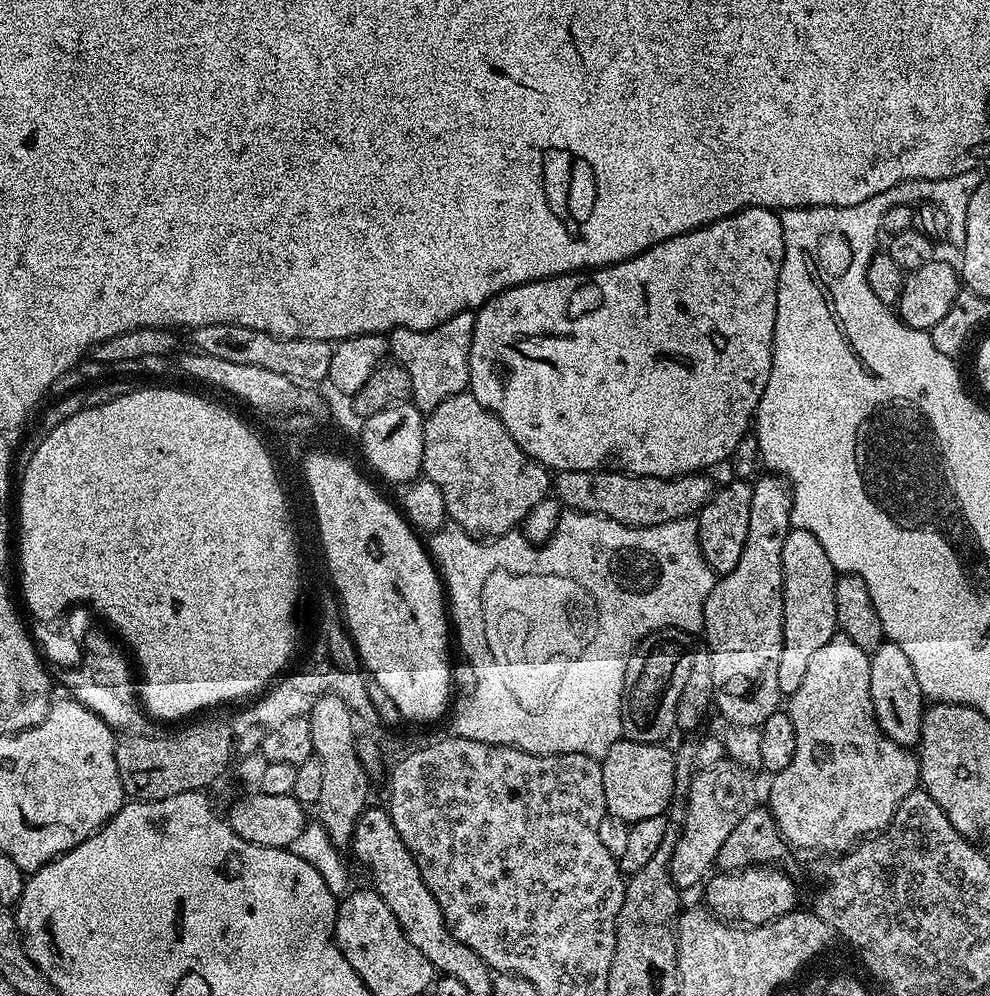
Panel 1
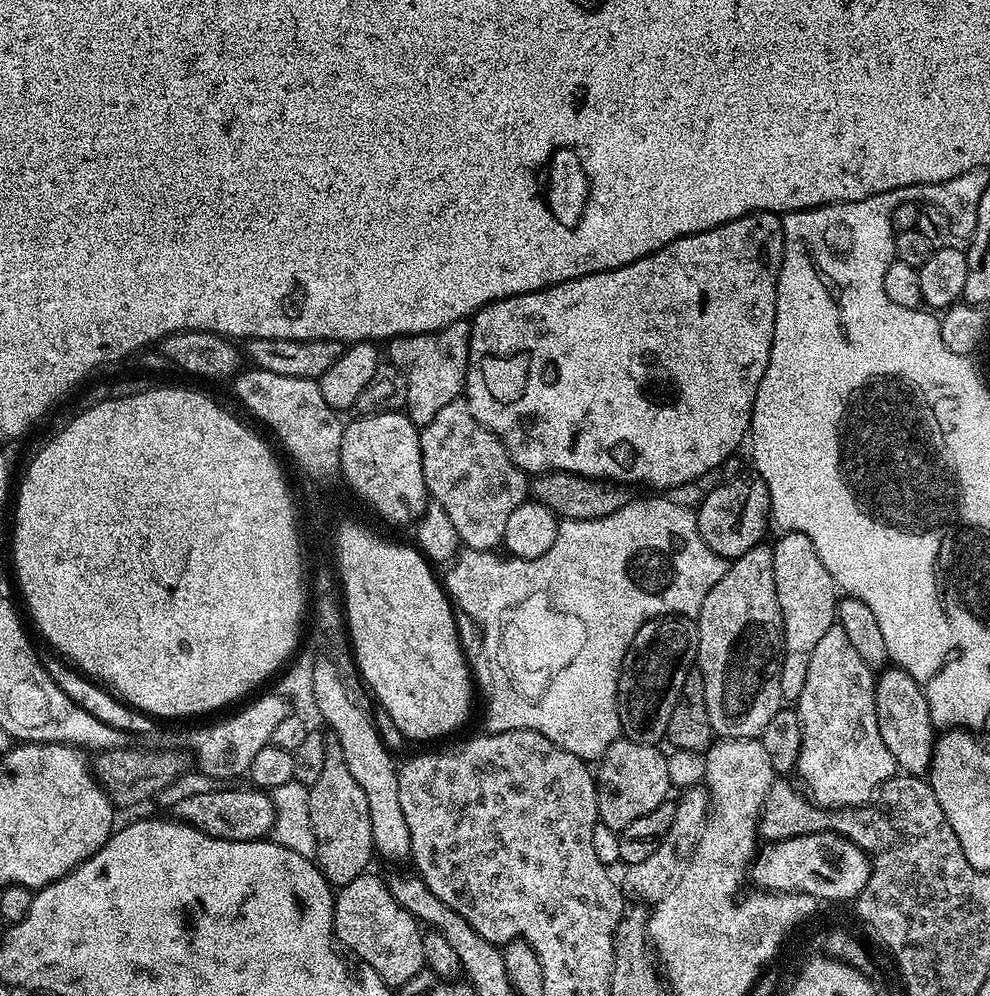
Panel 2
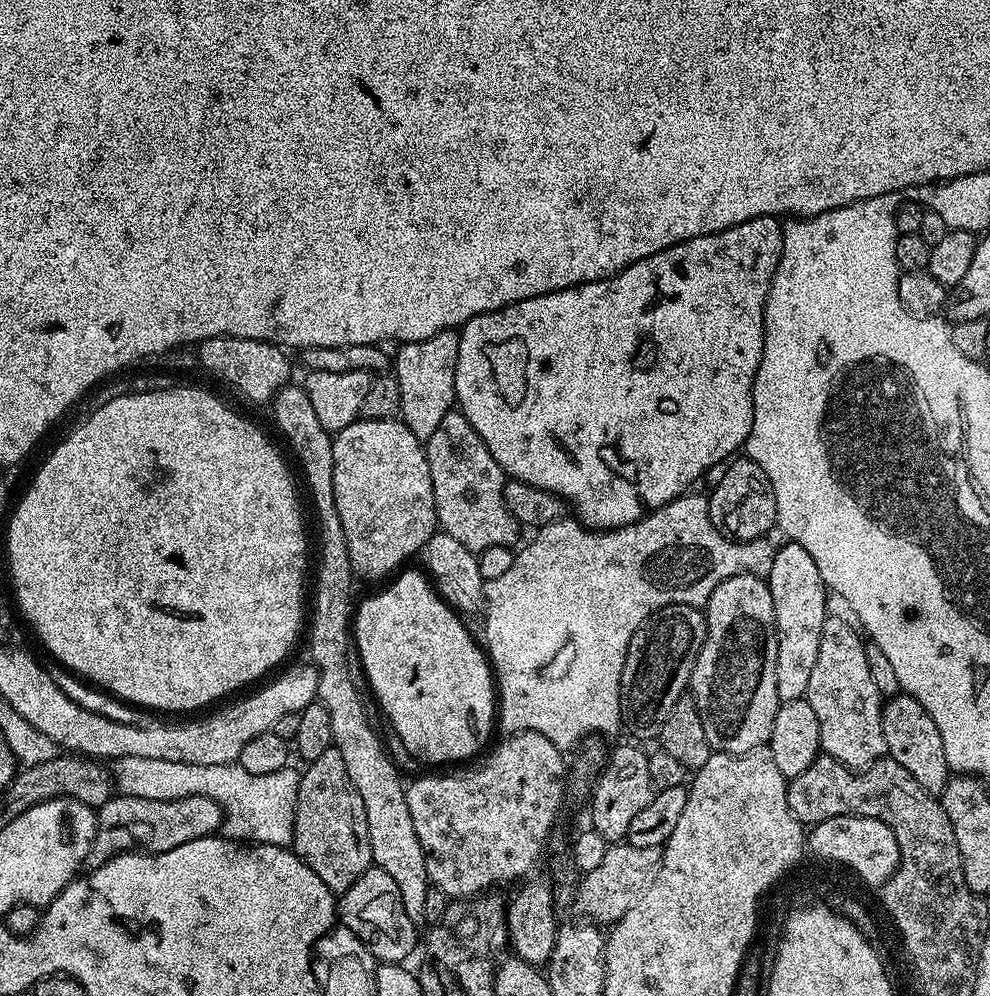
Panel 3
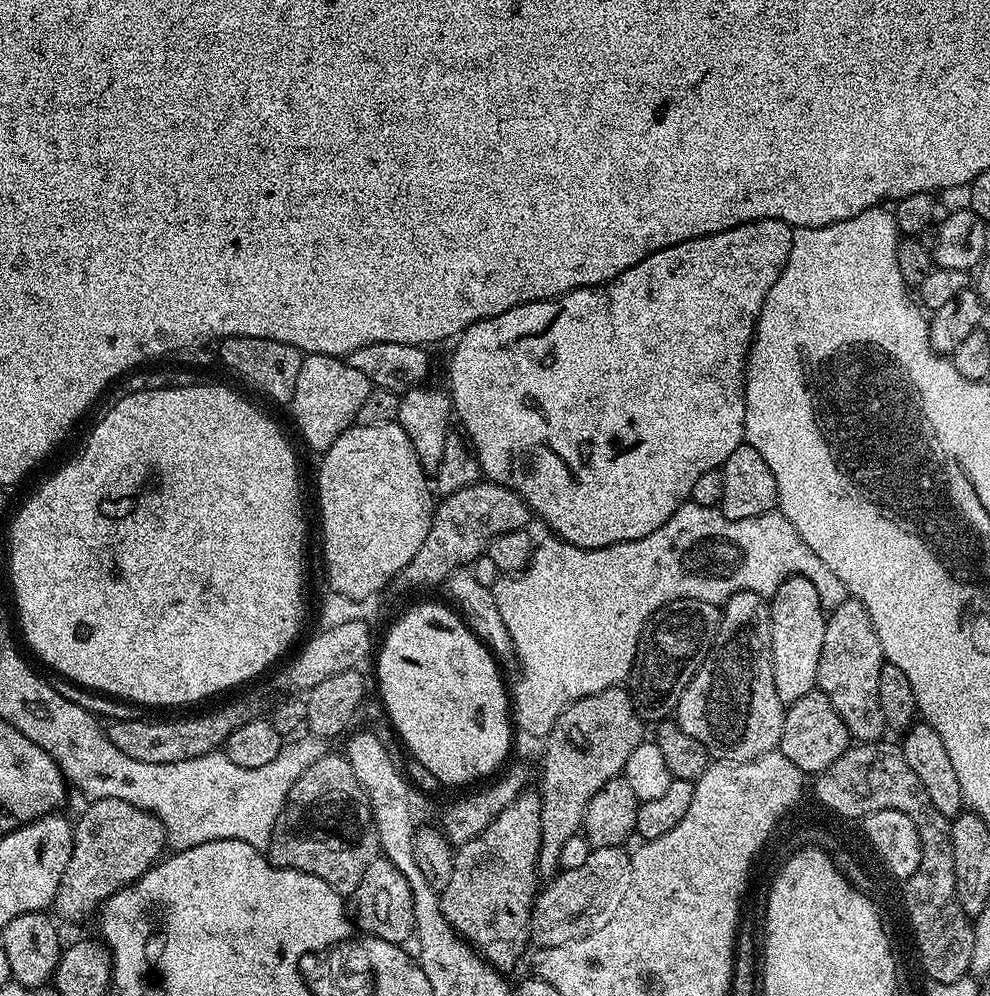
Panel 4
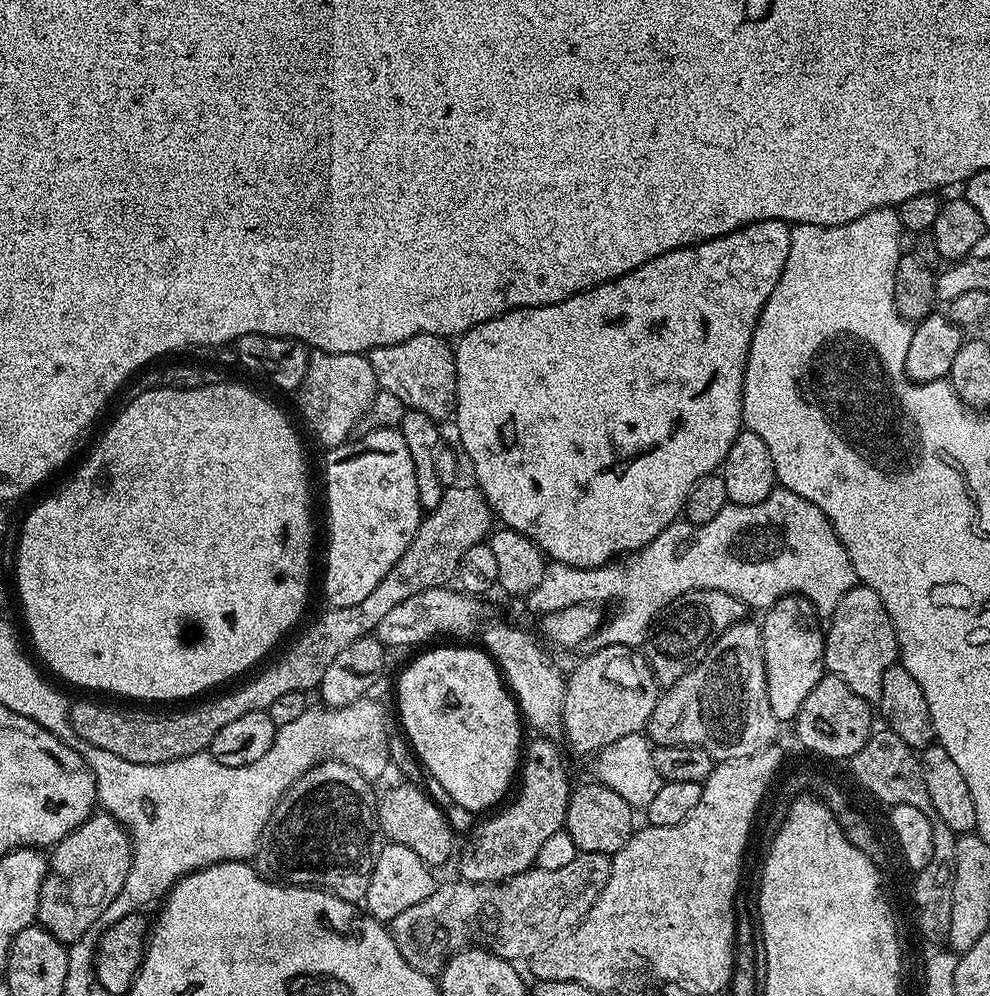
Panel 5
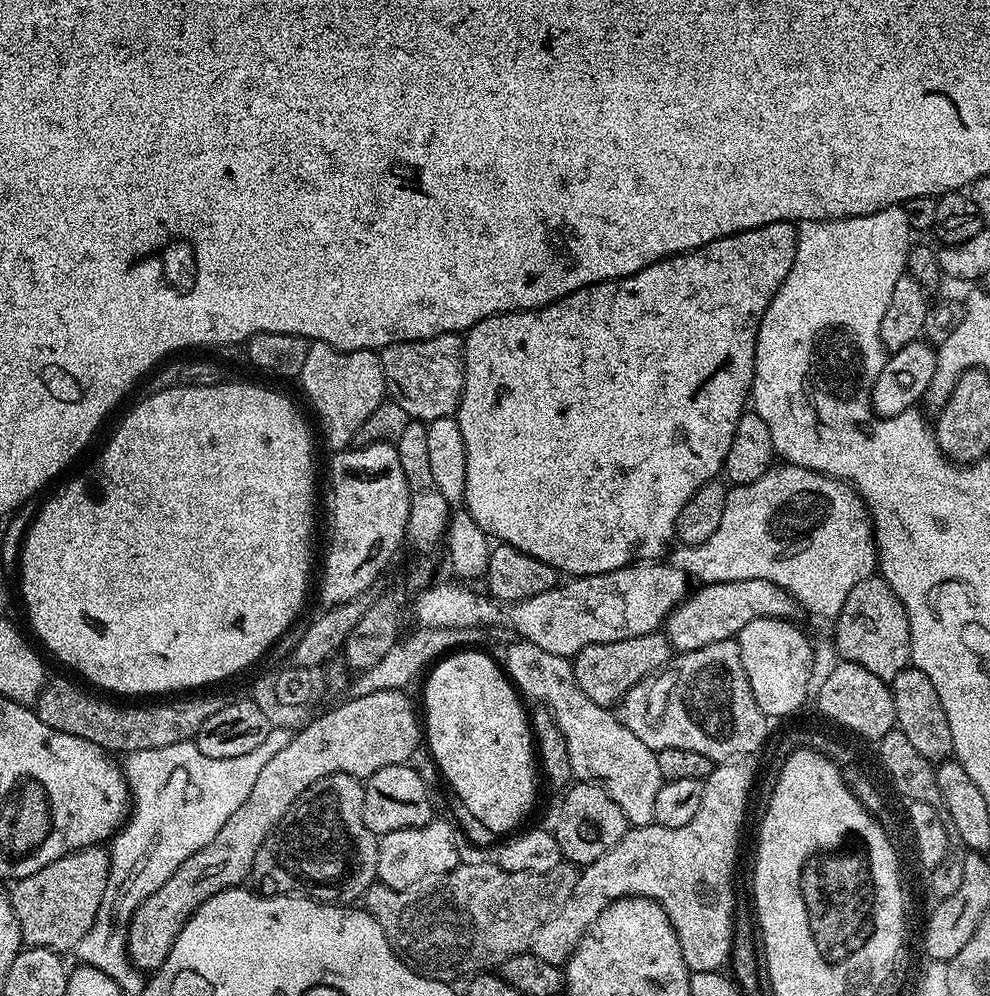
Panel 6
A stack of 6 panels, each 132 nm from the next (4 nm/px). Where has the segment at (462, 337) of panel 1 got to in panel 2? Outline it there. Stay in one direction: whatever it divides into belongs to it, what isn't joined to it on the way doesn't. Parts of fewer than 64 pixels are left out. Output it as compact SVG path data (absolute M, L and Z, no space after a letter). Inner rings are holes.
M459 320L437 332L419 332L416 336L397 336L387 345L392 355L391 363L401 369L408 387L408 406L406 414L418 426L434 422L434 416L442 406L452 400L461 399L466 388L468 378L468 336L472 332L472 325L468 320Z

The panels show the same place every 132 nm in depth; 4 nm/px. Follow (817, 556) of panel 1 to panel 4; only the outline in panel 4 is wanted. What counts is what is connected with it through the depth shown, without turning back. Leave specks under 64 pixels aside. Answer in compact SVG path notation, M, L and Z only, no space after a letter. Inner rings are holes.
M787 576L770 597L772 610L772 665L774 690L785 706L798 702L816 688L818 658L822 654L822 634L826 613L820 605L814 582L801 576Z

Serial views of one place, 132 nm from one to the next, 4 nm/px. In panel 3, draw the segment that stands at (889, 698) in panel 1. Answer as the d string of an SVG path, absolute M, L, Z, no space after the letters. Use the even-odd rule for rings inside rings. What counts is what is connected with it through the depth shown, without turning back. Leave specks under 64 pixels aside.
M897 694L884 704L882 734L886 738L887 755L906 766L906 770L910 770L914 782L918 782L922 790L939 797L949 782L950 769L946 762L946 750L942 750L942 734L938 734L934 718L930 718L930 714L922 710L913 696Z

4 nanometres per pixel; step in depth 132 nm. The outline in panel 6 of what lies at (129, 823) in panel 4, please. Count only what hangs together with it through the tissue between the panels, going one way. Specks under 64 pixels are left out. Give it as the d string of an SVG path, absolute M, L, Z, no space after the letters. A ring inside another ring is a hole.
M104 846L80 848L76 852L66 854L30 874L26 878L15 881L11 885L12 909L18 918L21 941L30 948L48 948L51 952L71 953L86 938L86 930L94 926L94 918L98 914L98 906L102 906L102 898L106 894L106 882L110 878L109 849Z

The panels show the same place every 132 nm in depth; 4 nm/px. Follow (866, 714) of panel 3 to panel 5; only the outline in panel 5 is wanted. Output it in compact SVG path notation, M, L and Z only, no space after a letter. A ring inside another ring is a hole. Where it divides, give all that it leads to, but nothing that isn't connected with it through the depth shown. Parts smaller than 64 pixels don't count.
M857 586L848 591L838 602L838 606L833 610L830 617L830 623L827 625L826 635L824 637L824 666L831 675L842 678L858 698L869 702L879 701L882 694L882 678L886 670L892 664L897 663L898 649L896 646L896 627L892 625L890 614L886 614L886 606L878 594L874 594L872 588Z

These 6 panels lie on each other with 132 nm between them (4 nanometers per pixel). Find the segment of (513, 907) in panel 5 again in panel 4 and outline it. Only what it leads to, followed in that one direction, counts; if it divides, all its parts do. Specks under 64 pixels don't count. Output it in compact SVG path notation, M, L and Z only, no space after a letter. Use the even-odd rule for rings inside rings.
M623 847L593 848L586 866L578 870L563 870L551 881L548 889L541 891L534 901L530 940L540 948L562 946L582 938L610 922L614 910L623 902L630 886L632 862Z

